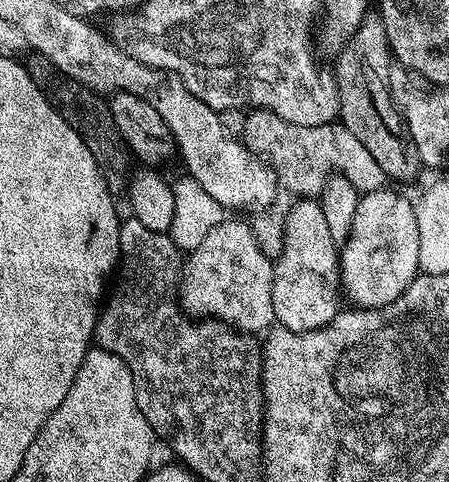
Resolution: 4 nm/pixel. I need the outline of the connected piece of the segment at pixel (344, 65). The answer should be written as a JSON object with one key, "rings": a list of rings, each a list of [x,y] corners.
{"rings":[[[366,16],[365,22],[355,31],[355,35],[345,44],[345,48],[340,50],[335,68],[337,79],[337,89],[341,93],[341,111],[340,116],[343,118],[344,125],[357,125],[357,117],[365,117],[365,125],[373,121],[373,129],[361,129],[360,142],[367,147],[368,151],[375,157],[375,162],[379,163],[384,172],[387,172],[389,165],[405,165],[405,157],[413,157],[413,148],[415,143],[409,133],[401,133],[401,125],[397,121],[401,117],[393,117],[393,125],[389,125],[389,117],[381,121],[381,117],[369,117],[369,113],[357,113],[357,85],[353,81],[361,81],[361,77],[353,77],[353,73],[363,71],[383,71],[388,74],[391,64],[391,50],[387,31],[383,27],[380,16]]]}

